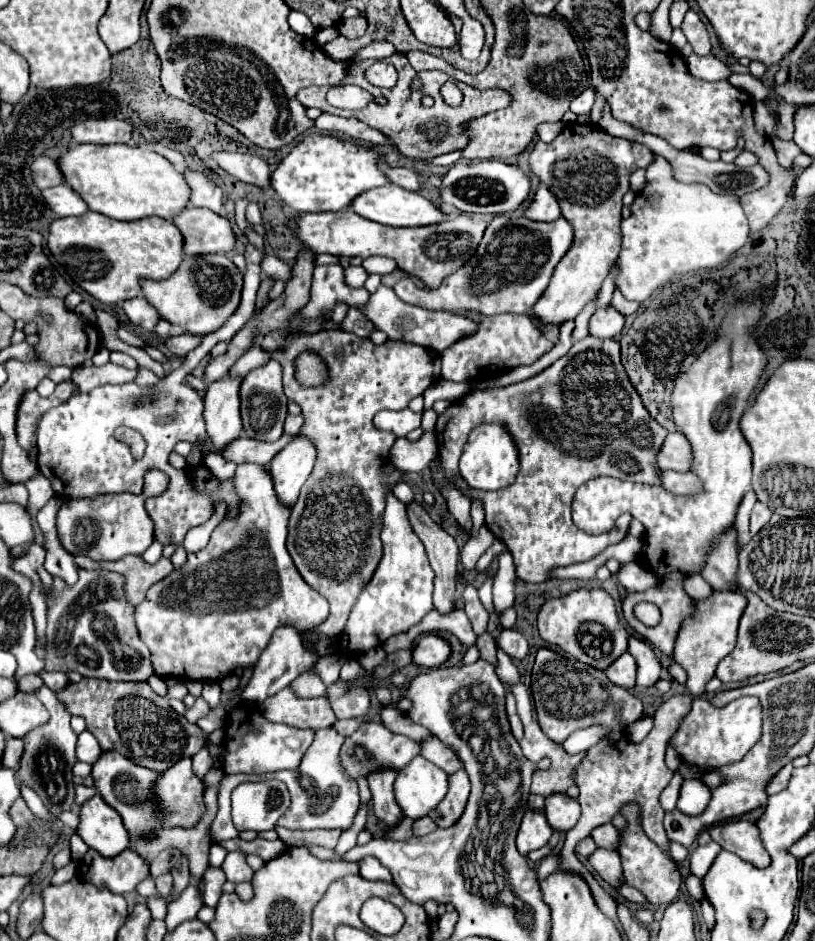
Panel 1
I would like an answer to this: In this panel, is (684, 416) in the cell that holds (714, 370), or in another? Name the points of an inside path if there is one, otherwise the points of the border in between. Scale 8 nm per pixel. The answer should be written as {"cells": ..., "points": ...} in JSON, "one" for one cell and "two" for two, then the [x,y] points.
{"cells":"one","points":[[702,394]]}

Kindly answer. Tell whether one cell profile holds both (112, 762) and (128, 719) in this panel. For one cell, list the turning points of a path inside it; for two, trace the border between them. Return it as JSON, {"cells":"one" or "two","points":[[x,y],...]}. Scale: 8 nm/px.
{"cells":"two","points":[[102,752],[110,752],[116,750],[119,754],[125,755],[125,758],[128,758],[135,764],[162,773]]}

